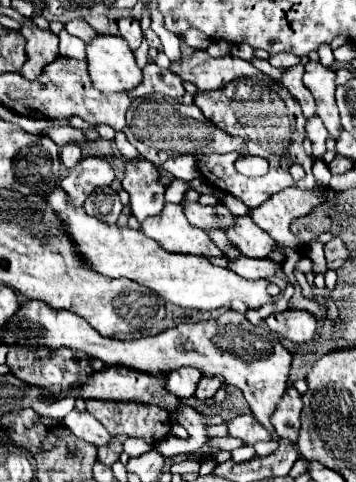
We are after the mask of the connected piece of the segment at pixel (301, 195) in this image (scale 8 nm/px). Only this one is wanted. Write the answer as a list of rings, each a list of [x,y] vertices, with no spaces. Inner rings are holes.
[[[290,186],[278,192],[276,196],[272,196],[260,208],[250,210],[250,214],[252,214],[252,220],[258,226],[262,226],[279,245],[299,251],[301,244],[297,236],[291,232],[290,222],[298,216],[312,212],[318,206],[322,206],[320,188],[302,190],[302,188]]]

